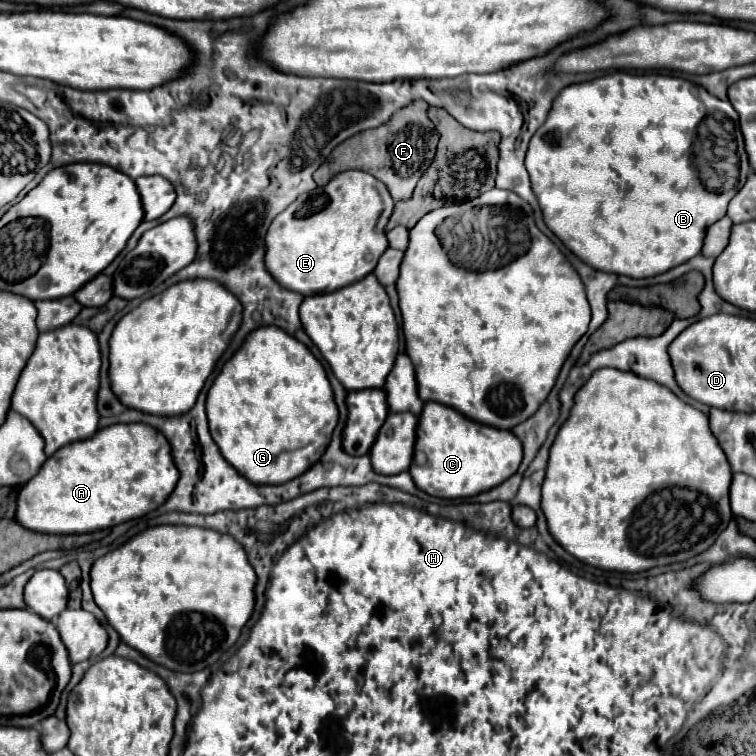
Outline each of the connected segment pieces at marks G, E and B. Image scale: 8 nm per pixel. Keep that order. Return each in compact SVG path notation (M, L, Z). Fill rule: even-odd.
M269 326L269 330L255 330L223 366L207 394L207 418L223 458L241 476L253 484L285 484L309 470L327 450L339 422L339 410L323 364L305 344Z
M363 170L341 172L327 186L301 194L267 230L265 266L269 274L287 290L303 296L333 292L365 278L389 248L385 226L393 204L385 184Z
M627 72L605 74L601 78L593 78L587 82L565 86L557 94L557 98L553 100L553 108L549 112L549 118L531 138L525 166L527 166L527 172L533 180L533 192L539 200L541 210L543 210L543 220L545 220L547 228L585 264L589 264L597 270L623 274L623 276L631 276L631 278L657 276L657 274L669 272L671 268L697 256L703 248L707 228L725 216L729 200L739 192L739 188L745 184L747 174L751 172L749 162L747 162L747 152L743 148L739 116L729 102L721 102L719 98L709 94L705 88L701 88L685 78L679 78L679 76L627 74Z

